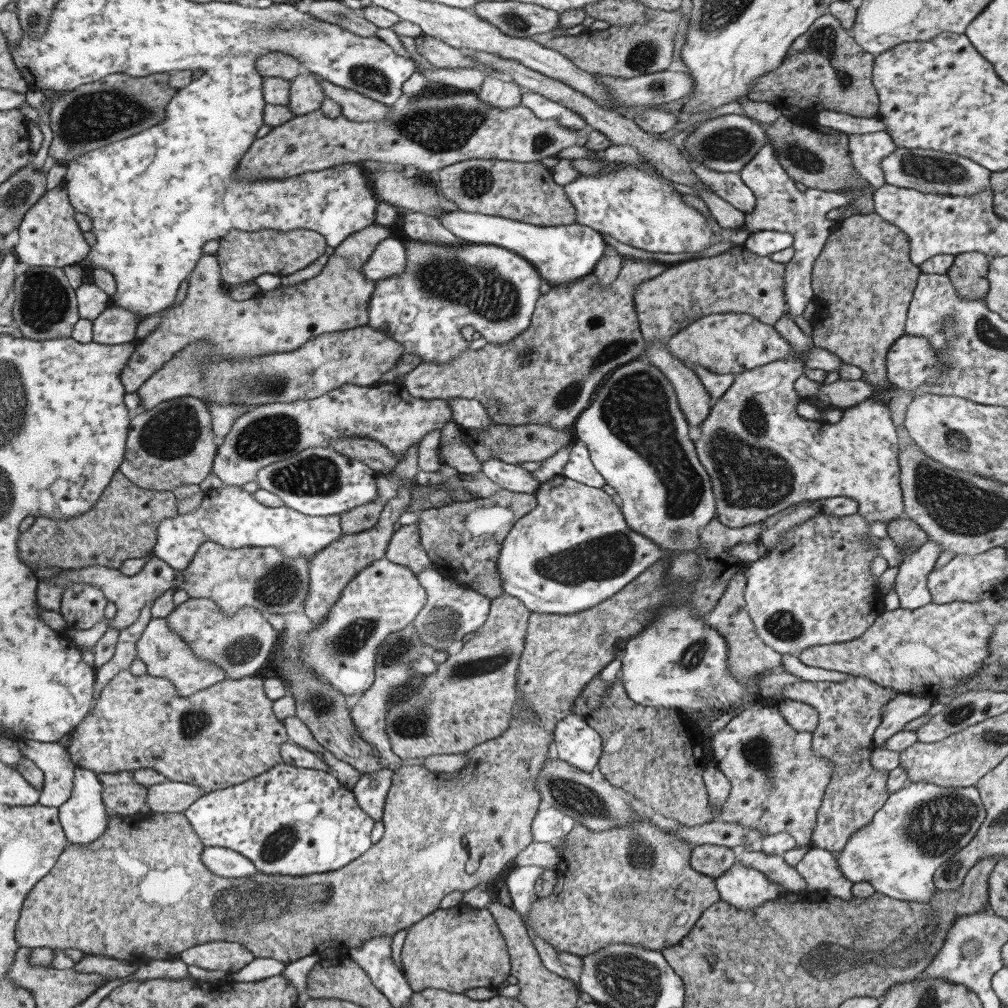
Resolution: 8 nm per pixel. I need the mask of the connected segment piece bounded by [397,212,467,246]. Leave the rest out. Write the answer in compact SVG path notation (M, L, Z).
M420 212L399 215L397 223L408 239L447 246L466 245L462 238L451 235L435 216Z

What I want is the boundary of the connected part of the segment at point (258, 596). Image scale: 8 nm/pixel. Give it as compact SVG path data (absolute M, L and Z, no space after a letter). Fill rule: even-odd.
M205 541L200 544L189 562L189 565L181 571L172 570L164 560L150 554L146 558L145 564L134 576L123 576L117 569L103 568L103 566L89 566L87 568L65 569L55 580L41 580L36 586L36 602L39 607L58 612L60 609L60 596L63 589L74 582L84 582L98 588L107 602L113 602L116 606L115 616L108 620L107 629L117 629L118 632L127 628L135 622L139 616L143 605L146 602L153 602L158 596L163 594L168 588L177 591L187 592L189 598L209 598L225 616L233 616L239 612L240 608L249 606L262 613L264 616L270 614L287 614L299 608L306 600L309 590L308 564L303 557L286 557L278 548L275 547L241 547L225 548L219 543Z

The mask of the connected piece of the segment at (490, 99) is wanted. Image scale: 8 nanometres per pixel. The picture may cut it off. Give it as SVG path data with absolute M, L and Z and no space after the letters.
M485 75L475 94L488 106L510 109L520 104L522 92L523 89L512 80L507 82Z

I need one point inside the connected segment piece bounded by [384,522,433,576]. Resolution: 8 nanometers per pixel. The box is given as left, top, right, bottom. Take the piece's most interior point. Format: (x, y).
(404, 548)

